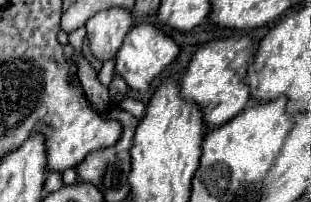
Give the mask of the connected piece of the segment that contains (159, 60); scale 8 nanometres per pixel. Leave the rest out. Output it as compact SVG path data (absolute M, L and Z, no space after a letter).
M139 23L139 27L135 27L135 25L131 27L131 31L127 33L127 37L123 41L123 47L119 49L119 53L115 57L115 73L121 75L131 89L143 93L151 87L153 79L157 75L161 75L161 71L175 61L177 53L179 53L179 47L171 37L167 37L163 31L159 31L153 25Z

